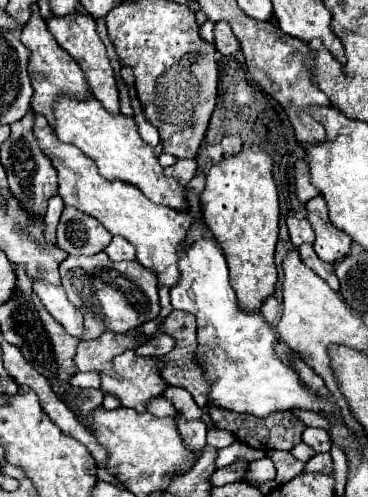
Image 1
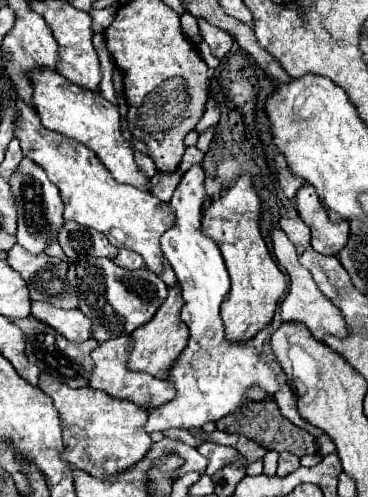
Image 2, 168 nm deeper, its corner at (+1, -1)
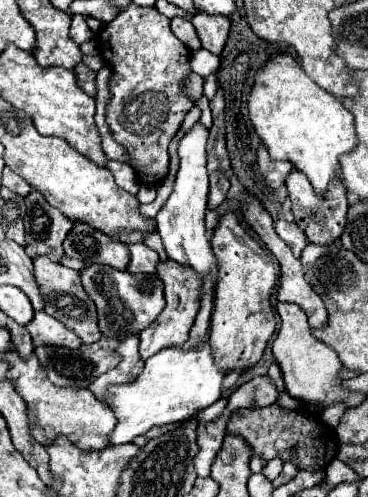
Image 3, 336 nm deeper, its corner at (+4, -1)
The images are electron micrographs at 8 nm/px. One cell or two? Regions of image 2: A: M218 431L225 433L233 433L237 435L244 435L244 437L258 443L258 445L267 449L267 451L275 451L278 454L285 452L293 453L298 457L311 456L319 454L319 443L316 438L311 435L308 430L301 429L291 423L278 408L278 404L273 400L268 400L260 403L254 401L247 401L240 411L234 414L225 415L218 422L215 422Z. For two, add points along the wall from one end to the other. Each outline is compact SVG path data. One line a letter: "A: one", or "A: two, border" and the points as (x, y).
A: one

